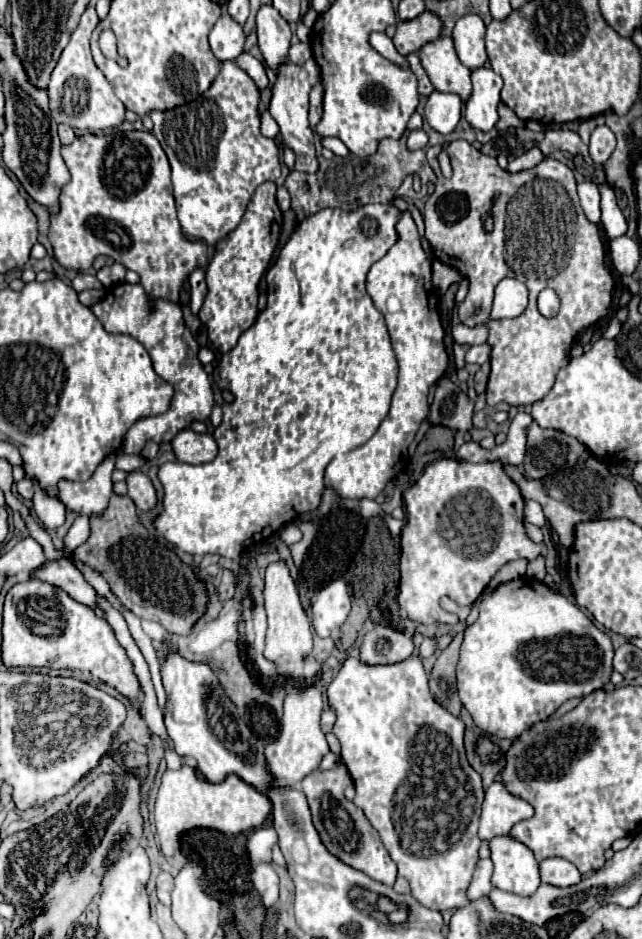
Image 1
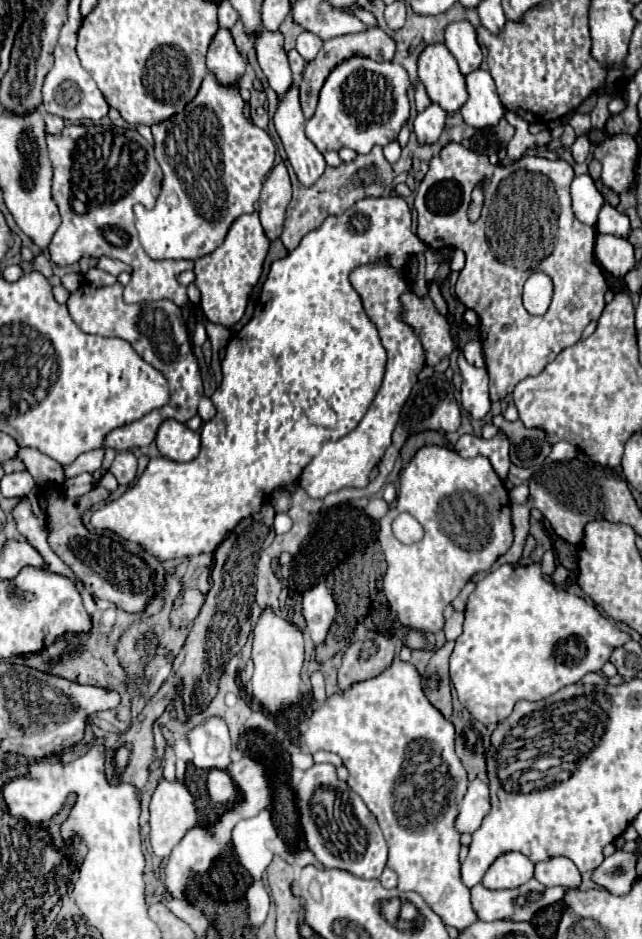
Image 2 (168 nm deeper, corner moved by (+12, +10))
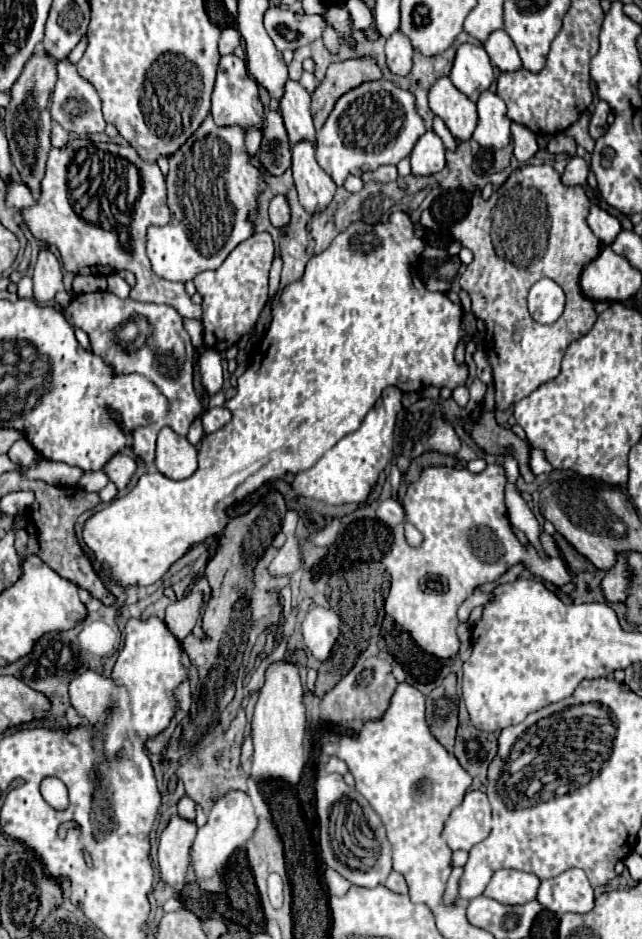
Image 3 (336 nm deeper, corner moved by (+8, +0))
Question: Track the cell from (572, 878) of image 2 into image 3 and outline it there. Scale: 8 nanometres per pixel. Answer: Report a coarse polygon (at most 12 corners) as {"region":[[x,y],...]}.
{"region":[[582,869],[542,881],[536,899],[556,915],[594,909]]}

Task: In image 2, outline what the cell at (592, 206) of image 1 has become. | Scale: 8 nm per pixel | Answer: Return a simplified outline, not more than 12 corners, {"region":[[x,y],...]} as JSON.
{"region":[[590,175],[572,181],[574,215],[592,225],[604,197]]}

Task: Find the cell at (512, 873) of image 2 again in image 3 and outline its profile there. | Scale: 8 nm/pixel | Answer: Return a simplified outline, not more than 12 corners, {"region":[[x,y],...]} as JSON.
{"region":[[516,869],[494,873],[484,895],[502,905],[536,897],[540,879]]}

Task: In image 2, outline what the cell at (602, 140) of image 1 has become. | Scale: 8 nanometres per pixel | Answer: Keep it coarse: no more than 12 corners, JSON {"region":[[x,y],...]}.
{"region":[[580,135],[572,145],[574,161],[584,163],[590,153],[588,135]]}

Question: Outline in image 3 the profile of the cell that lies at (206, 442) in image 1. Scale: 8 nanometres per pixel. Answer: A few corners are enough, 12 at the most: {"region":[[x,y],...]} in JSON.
{"region":[[170,427],[158,433],[156,469],[168,479],[188,479],[198,451]]}

